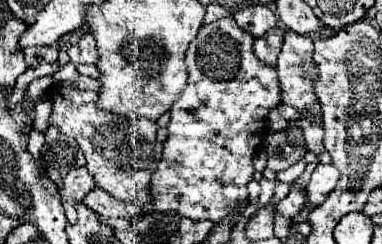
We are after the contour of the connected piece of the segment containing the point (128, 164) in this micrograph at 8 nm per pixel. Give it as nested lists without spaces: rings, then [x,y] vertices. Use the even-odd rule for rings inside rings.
[[[56,87],[48,93],[48,99],[52,101],[48,123],[76,139],[86,157],[86,167],[96,179],[96,187],[102,187],[116,199],[134,203],[142,211],[150,211],[148,183],[154,167],[162,159],[162,143],[156,139],[156,121],[108,113],[98,107],[98,93],[76,87]]]

